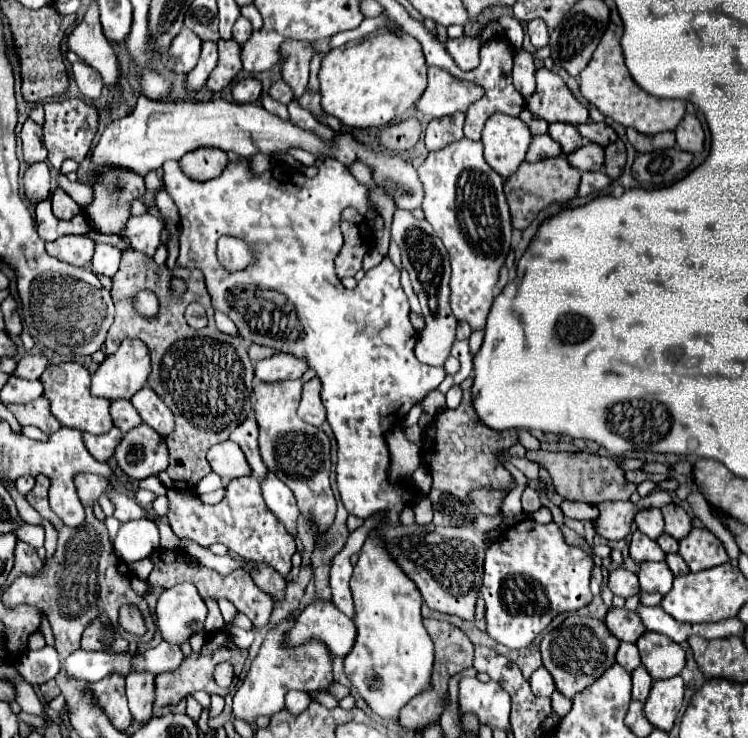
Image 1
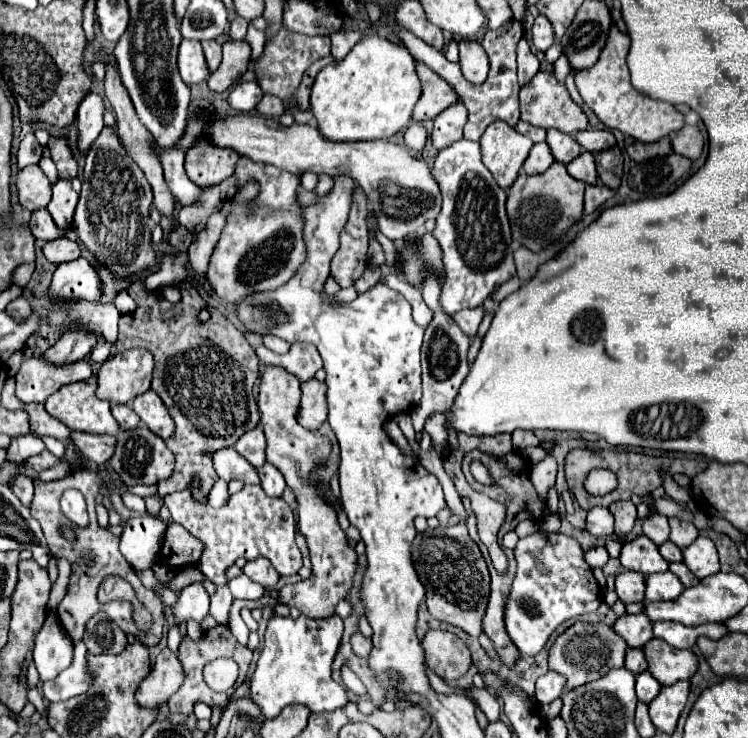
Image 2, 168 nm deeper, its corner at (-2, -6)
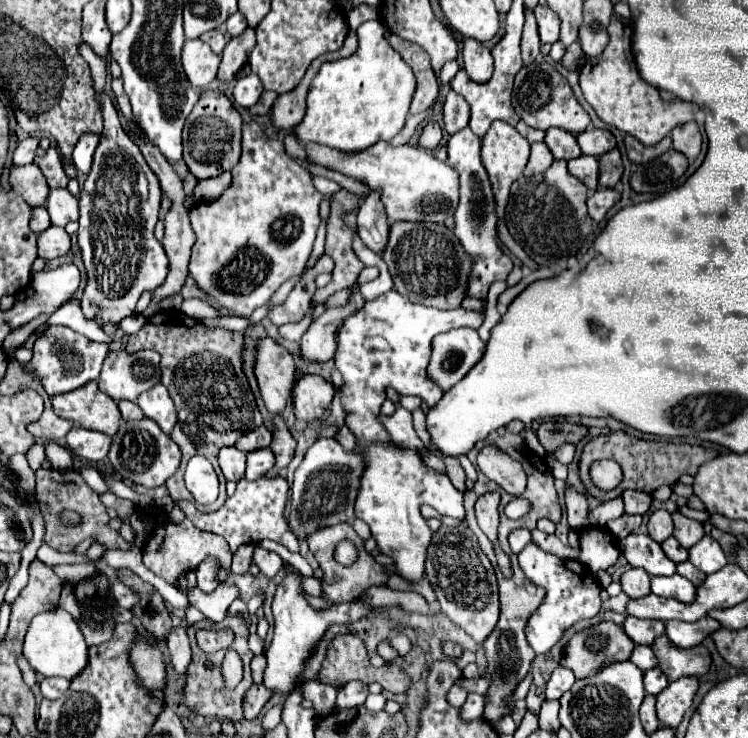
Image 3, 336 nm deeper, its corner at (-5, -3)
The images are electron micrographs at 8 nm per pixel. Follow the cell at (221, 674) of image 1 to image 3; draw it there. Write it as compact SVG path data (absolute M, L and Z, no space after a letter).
M230 649L226 653L226 657L222 661L222 675L224 675L224 669L226 669L226 675L228 675L228 681L224 681L224 685L228 689L234 689L240 683L240 679L242 679L242 661L240 661L236 651Z

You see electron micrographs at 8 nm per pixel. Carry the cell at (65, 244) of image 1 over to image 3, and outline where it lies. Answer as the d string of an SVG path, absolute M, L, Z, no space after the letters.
M50 227L38 235L38 255L42 259L64 257L72 247L70 235L62 227Z

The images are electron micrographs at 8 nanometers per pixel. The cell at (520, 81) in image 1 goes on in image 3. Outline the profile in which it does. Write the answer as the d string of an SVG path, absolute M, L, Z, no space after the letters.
M524 11L526 15L526 23L524 23L524 33L522 33L522 59L524 65L530 65L536 61L538 53L540 53L540 37L538 37L538 29L536 29L536 19L532 15L532 11Z

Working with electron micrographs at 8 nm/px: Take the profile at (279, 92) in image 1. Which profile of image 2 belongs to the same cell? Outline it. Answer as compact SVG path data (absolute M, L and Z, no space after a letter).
M265 94L261 98L261 102L255 106L255 112L261 114L261 116L267 116L267 118L279 118L285 112L285 106L283 106L281 98Z

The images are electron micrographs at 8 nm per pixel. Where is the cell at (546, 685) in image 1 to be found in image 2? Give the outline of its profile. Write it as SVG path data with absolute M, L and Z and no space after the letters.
M547 672L545 676L541 676L537 680L537 690L535 690L535 698L539 702L553 702L555 698L559 698L563 694L563 688L565 688L565 676L557 674L557 672Z

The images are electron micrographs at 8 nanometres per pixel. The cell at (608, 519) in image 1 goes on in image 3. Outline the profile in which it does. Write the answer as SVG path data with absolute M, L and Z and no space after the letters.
M626 489L622 493L622 499L624 499L624 513L628 515L644 515L648 509L650 509L650 501L652 497L648 493L638 493L638 491L630 491Z

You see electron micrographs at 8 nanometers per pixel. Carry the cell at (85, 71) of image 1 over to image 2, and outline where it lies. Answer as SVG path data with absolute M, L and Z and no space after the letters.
M89 92L81 102L77 112L77 130L79 130L77 150L79 152L87 152L89 146L99 136L99 132L103 130L103 110L105 110L103 100L95 92Z

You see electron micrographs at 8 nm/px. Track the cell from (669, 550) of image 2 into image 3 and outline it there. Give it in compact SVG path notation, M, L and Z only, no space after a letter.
M668 537L668 539L662 543L662 549L664 549L664 553L666 553L674 563L680 563L680 561L686 561L686 559L688 559L688 551L686 551L674 537Z

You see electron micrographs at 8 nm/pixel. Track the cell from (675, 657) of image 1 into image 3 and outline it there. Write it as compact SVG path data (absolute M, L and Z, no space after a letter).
M662 635L652 643L652 651L658 659L658 667L662 673L666 673L668 681L676 681L682 675L702 677L710 669L710 653L704 645L678 649L666 635Z

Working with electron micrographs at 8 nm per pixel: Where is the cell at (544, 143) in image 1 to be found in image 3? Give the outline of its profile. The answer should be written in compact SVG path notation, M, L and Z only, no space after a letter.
M532 143L532 153L530 153L530 161L524 169L524 175L532 177L532 175L542 173L552 165L552 161L554 161L554 157L546 143Z

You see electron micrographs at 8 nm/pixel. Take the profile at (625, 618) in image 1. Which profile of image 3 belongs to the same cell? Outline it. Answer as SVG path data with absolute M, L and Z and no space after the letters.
M630 615L624 621L624 631L636 645L652 645L654 639L664 633L664 621L648 621Z

